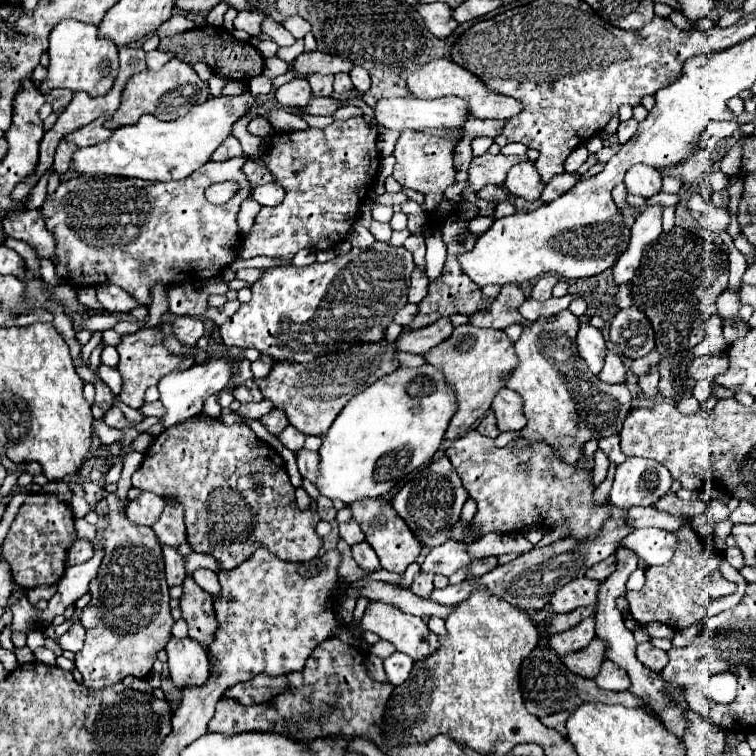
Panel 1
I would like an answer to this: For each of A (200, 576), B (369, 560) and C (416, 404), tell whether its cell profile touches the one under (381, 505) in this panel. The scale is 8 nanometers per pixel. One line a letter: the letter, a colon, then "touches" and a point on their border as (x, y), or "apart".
A: apart
B: touches (374, 553)
C: touches (365, 498)

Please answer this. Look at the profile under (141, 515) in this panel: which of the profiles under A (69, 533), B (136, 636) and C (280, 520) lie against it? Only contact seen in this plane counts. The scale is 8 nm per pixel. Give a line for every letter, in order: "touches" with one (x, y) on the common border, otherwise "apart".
A: apart
B: touches (135, 523)
C: touches (155, 493)

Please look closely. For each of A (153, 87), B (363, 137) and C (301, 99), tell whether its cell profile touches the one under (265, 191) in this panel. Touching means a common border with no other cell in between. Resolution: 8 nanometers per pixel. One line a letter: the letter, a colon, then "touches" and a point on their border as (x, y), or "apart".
A: apart
B: touches (284, 196)
C: apart

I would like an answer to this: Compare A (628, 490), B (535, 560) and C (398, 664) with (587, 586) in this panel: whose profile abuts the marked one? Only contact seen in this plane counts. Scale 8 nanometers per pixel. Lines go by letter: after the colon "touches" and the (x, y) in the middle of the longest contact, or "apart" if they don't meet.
A: apart
B: touches (561, 587)
C: apart

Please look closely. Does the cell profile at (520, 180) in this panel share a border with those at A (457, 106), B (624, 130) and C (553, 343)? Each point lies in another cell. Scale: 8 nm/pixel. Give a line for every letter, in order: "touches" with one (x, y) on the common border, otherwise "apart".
A: apart
B: apart
C: apart

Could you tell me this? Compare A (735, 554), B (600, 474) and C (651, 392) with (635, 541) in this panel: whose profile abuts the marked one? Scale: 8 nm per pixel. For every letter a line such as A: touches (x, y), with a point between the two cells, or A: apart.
A: apart
B: apart
C: apart

